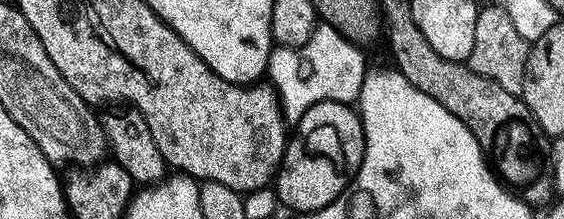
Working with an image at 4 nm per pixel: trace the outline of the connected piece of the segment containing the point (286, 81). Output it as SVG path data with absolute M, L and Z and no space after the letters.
M317 23L310 42L301 48L273 47L268 59L267 79L280 96L280 107L284 110L285 121L299 122L302 114L318 102L333 100L352 104L360 95L366 65L359 47L351 44L334 26Z

